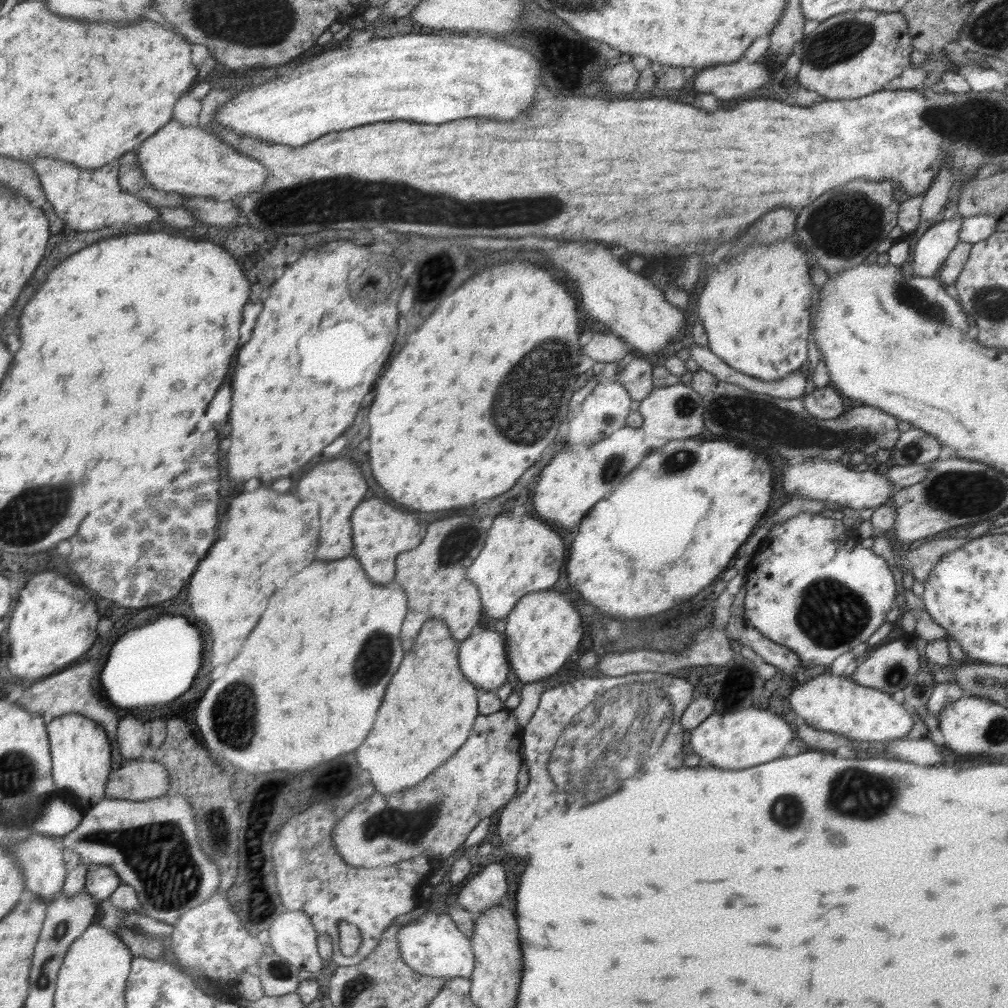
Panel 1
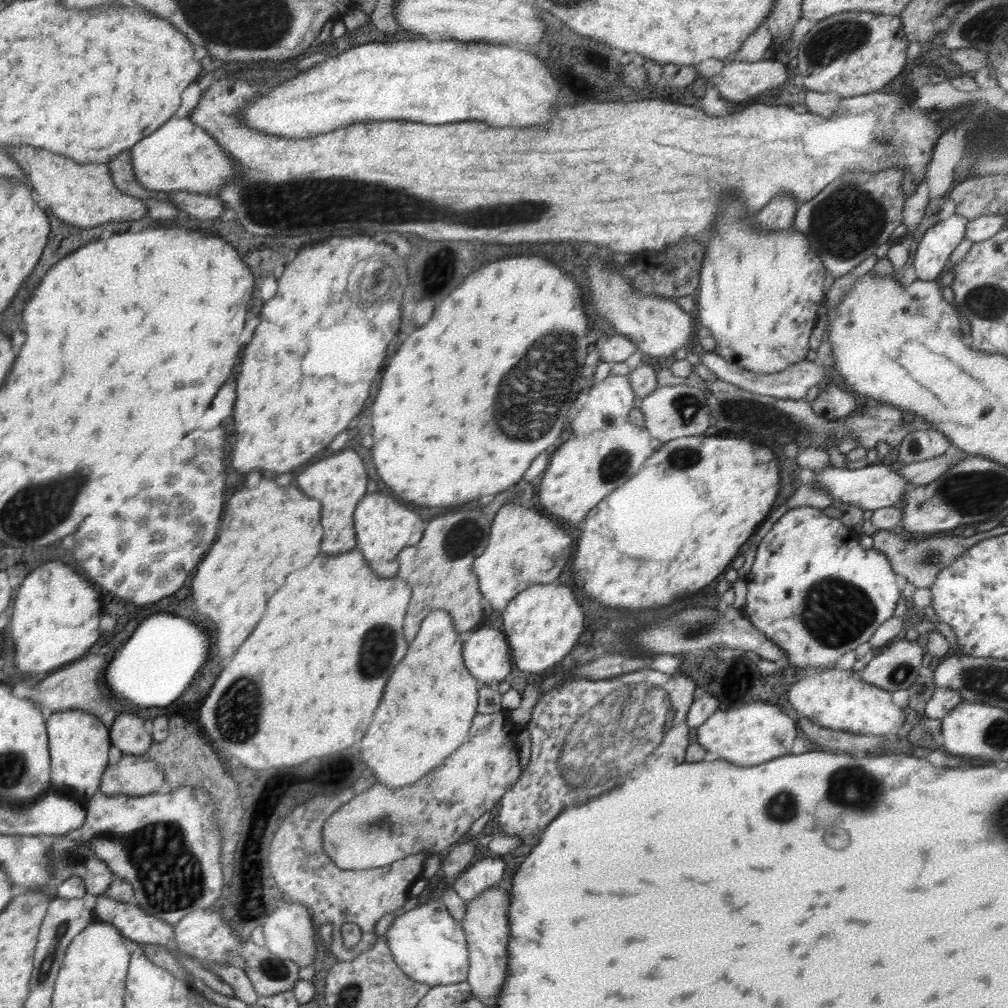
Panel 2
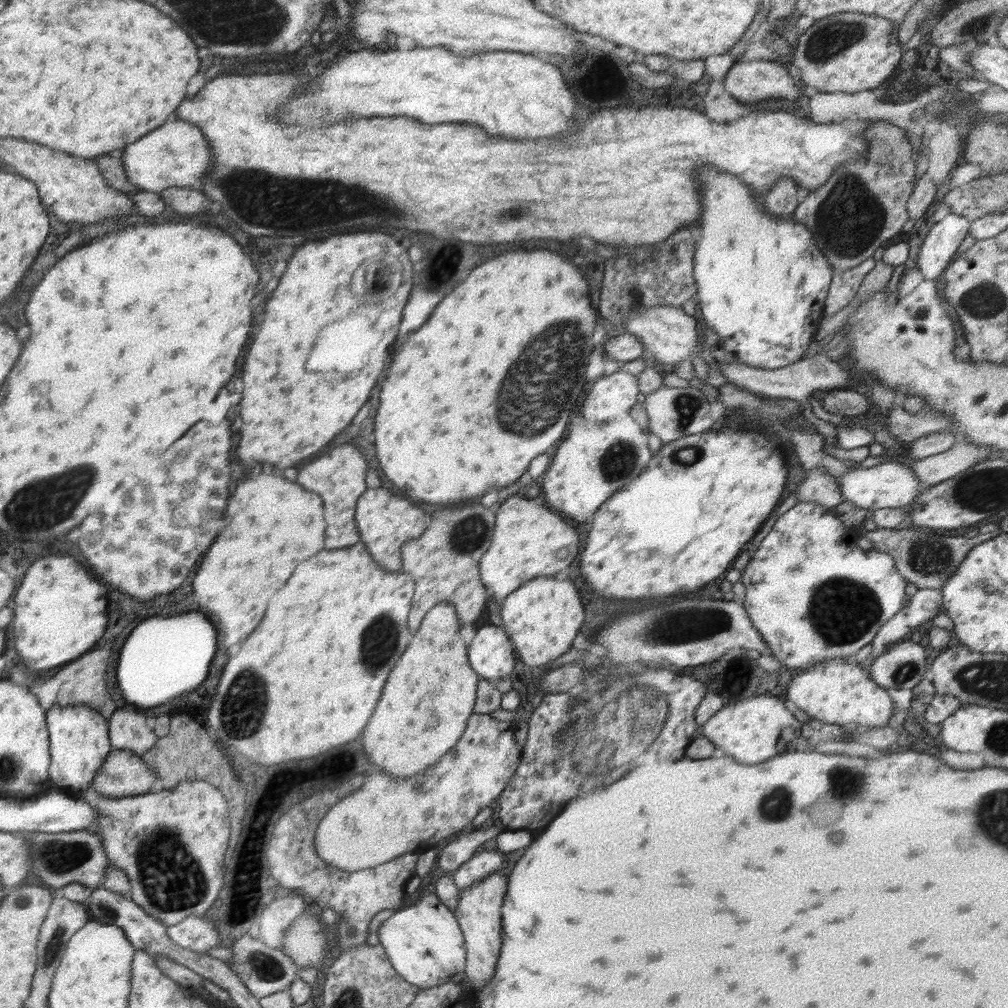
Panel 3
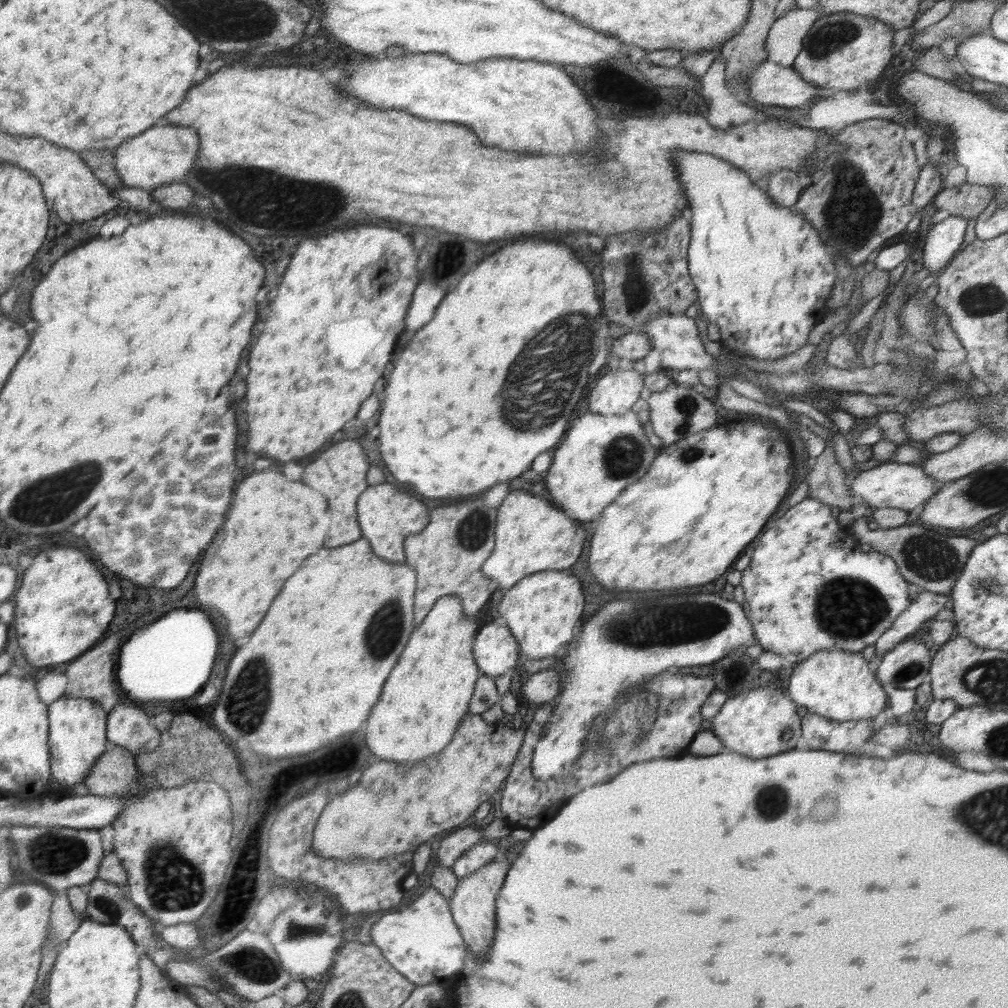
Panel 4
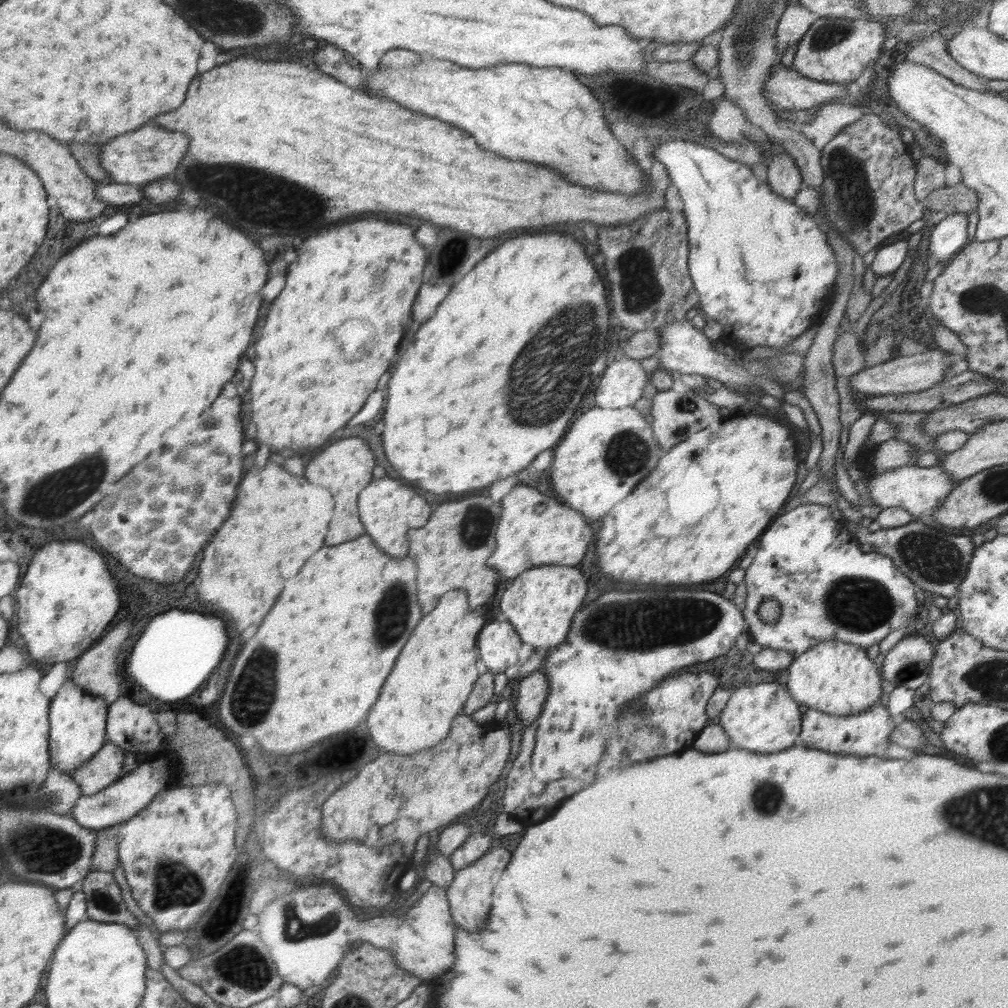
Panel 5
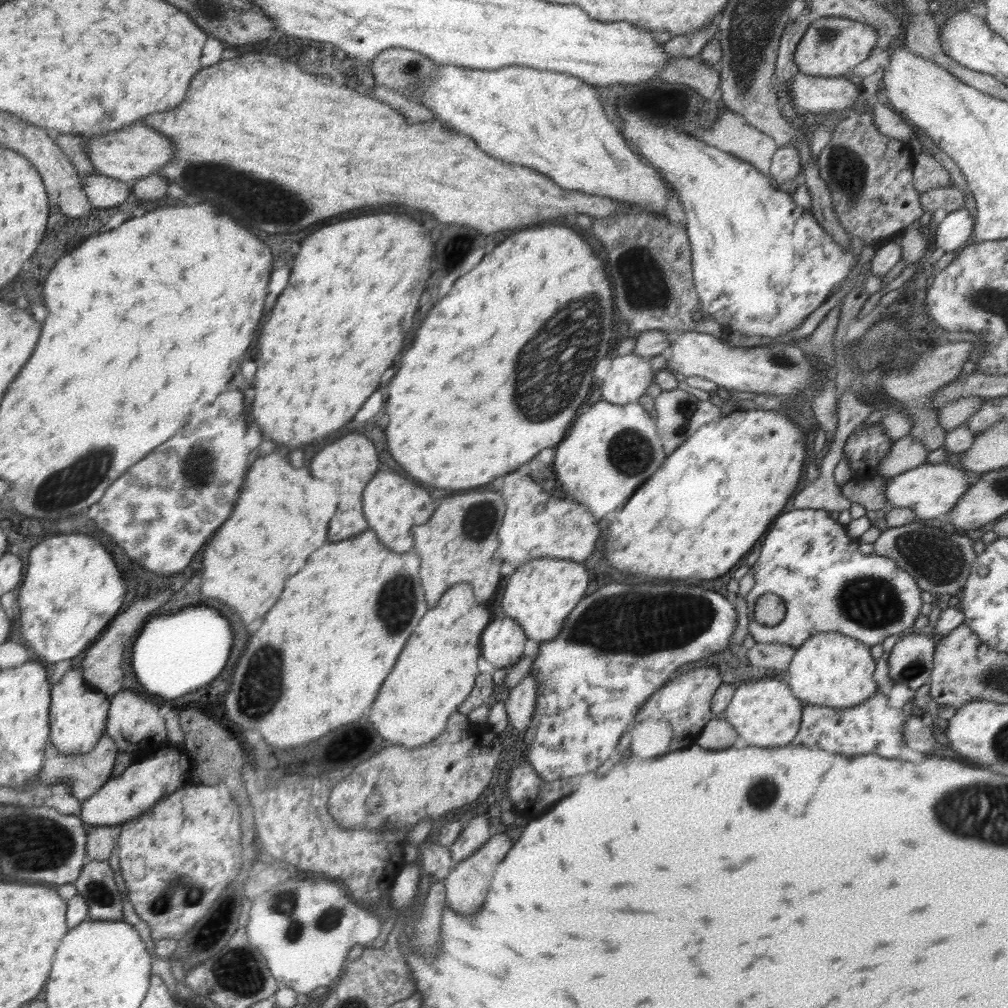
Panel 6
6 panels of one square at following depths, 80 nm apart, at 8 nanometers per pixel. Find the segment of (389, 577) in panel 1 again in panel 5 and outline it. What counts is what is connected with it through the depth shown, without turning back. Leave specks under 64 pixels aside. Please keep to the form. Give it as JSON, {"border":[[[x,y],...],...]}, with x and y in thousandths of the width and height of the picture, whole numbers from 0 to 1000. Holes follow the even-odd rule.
{"border":[[[387,472],[369,476],[357,488],[355,504],[357,504],[357,516],[360,518],[362,530],[369,534],[380,549],[393,554],[402,553],[406,549],[404,535],[406,526],[421,522],[431,506],[415,486],[405,484],[401,478],[389,476]]]}

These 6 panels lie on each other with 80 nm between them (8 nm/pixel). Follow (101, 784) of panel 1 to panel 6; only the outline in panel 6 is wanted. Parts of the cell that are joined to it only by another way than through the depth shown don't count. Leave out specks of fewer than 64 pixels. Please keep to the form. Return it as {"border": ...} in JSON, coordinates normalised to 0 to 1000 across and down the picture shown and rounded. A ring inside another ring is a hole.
{"border":[[[79,661],[62,668],[62,673],[52,682],[51,733],[54,744],[63,749],[89,747],[103,730],[108,698],[106,688],[91,685],[85,679]]]}

